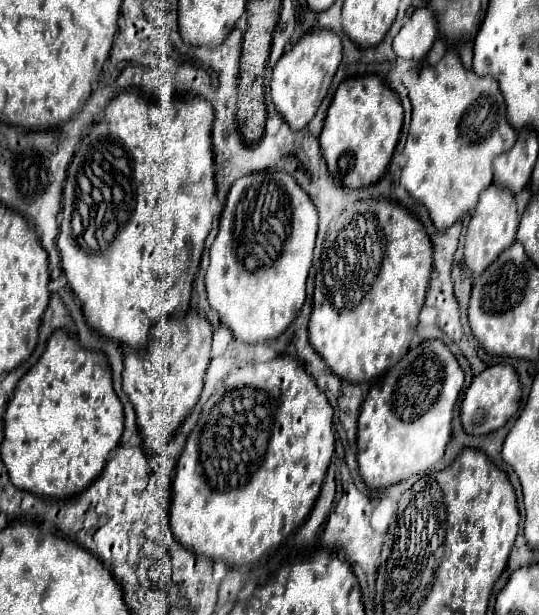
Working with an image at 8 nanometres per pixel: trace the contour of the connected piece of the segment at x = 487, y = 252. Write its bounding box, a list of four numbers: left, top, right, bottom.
[465,185,519,277]

